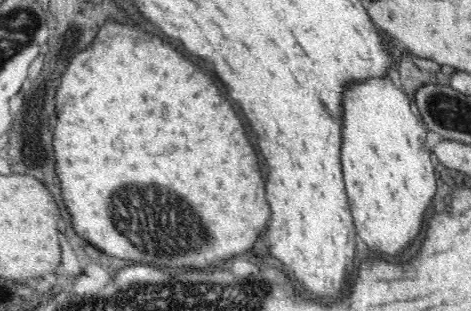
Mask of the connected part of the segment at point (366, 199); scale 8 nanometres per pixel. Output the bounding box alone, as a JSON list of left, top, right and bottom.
[342,79,438,257]

